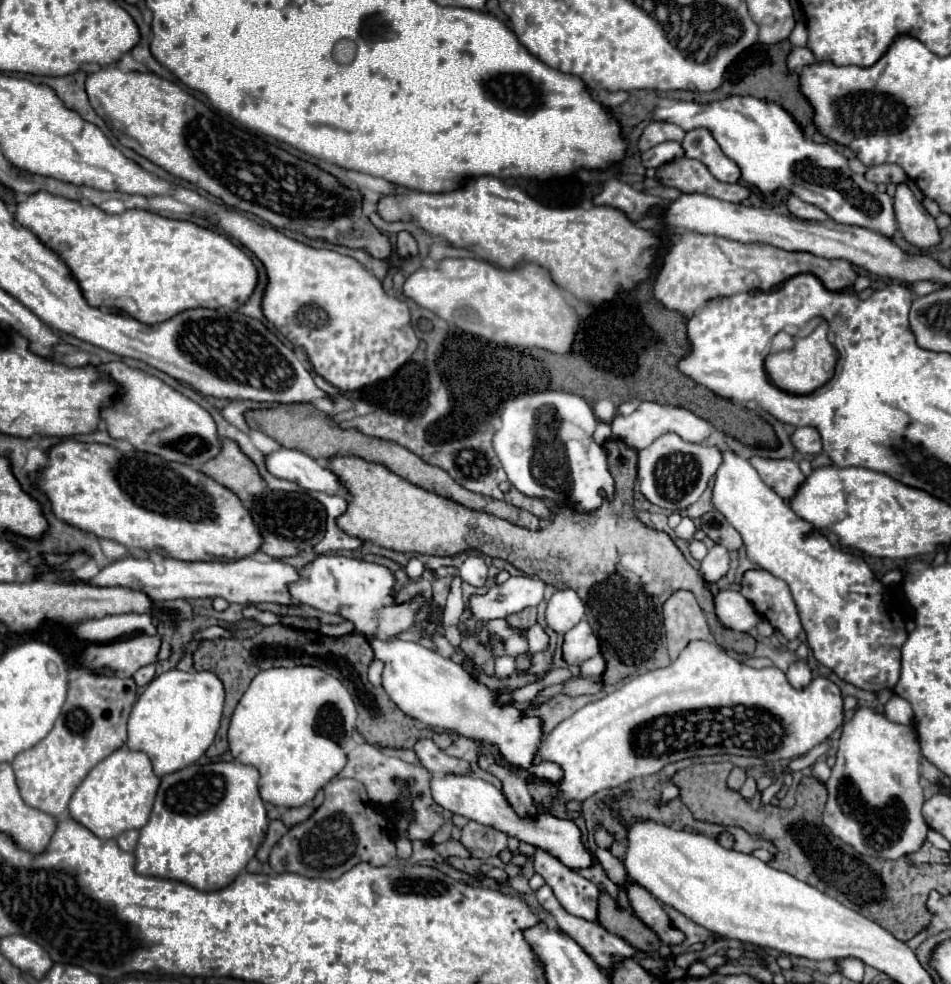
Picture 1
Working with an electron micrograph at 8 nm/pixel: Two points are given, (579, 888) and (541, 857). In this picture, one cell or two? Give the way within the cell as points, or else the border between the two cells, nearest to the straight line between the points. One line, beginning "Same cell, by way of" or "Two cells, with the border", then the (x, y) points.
Same cell, by way of (579, 883)

